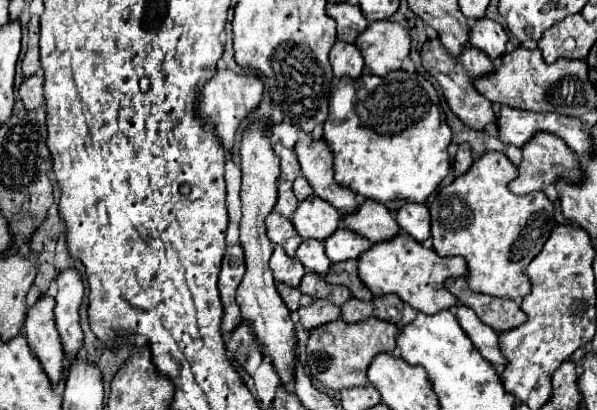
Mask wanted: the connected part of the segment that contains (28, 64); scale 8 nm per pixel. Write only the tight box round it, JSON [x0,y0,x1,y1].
[23,22,41,78]

